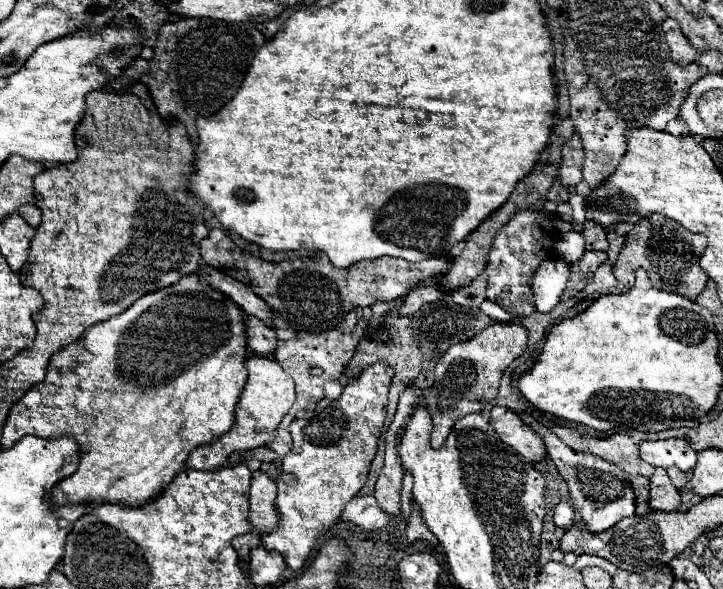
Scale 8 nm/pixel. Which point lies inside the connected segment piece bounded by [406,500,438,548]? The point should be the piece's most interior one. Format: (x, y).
(415, 530)

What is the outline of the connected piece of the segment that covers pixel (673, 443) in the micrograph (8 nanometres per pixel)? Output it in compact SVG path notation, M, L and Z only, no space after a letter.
M656 440L656 442L642 442L640 444L640 458L652 466L662 468L680 468L684 472L696 466L698 452L688 444L688 440Z

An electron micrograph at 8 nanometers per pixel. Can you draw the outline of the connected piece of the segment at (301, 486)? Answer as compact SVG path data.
M384 362L374 364L352 380L338 400L322 400L314 412L306 412L290 424L294 446L284 456L282 474L278 476L276 506L280 510L280 524L274 532L262 536L262 546L282 554L292 570L304 568L310 552L318 544L318 536L326 534L338 522L344 504L366 484L386 418L392 376L392 368Z

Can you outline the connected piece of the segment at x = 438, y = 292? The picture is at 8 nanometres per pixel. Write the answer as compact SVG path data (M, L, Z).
M418 286L414 288L402 302L402 306L397 310L400 316L412 316L422 304L434 302L444 294L444 290L440 286Z

